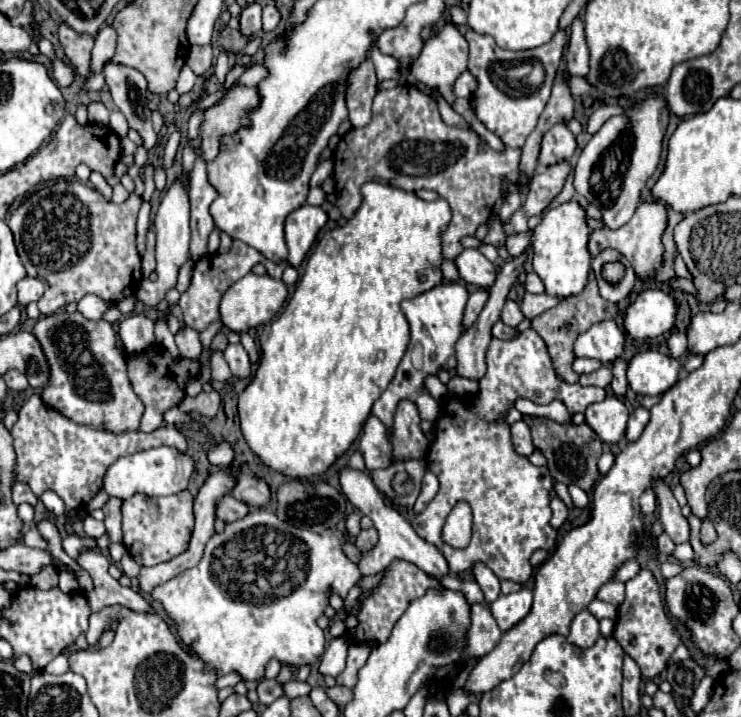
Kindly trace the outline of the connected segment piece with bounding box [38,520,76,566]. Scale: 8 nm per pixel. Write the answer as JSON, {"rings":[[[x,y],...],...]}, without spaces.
{"rings":[[[42,520],[40,524],[38,524],[38,530],[40,530],[40,534],[48,540],[48,552],[58,560],[58,562],[62,562],[62,564],[68,564],[68,566],[72,566],[76,560],[72,560],[62,548],[60,548],[60,534],[58,534],[58,528],[52,524],[52,522],[48,522],[48,520]]]}

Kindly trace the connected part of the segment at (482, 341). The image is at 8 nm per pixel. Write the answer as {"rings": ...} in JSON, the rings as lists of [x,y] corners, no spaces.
{"rings":[[[522,254],[522,256],[514,258],[512,262],[508,262],[508,264],[502,266],[502,270],[498,272],[498,278],[496,278],[494,286],[490,288],[490,298],[488,298],[482,314],[480,314],[478,320],[476,320],[470,328],[466,328],[466,332],[458,338],[458,342],[456,342],[456,356],[458,356],[456,372],[458,372],[460,376],[472,378],[472,380],[480,380],[480,378],[484,376],[484,372],[486,372],[486,350],[488,350],[488,344],[490,344],[490,340],[492,340],[492,324],[496,324],[496,322],[500,320],[500,312],[502,312],[502,306],[504,306],[504,302],[506,302],[506,296],[508,296],[514,280],[518,278],[518,274],[524,270],[524,258],[526,258],[526,254]]]}

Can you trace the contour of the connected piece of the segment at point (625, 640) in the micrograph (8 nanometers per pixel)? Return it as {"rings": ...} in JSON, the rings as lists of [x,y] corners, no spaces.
{"rings":[[[640,570],[632,580],[626,582],[626,600],[618,608],[614,638],[626,650],[626,654],[638,662],[644,678],[658,676],[666,668],[670,654],[680,644],[680,636],[676,634],[674,624],[666,614],[664,600],[658,592],[658,582],[650,570]]]}

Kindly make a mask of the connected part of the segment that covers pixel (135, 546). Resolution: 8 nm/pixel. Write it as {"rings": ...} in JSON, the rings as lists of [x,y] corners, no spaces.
{"rings":[[[188,490],[172,494],[172,496],[160,496],[152,498],[146,494],[136,494],[122,502],[122,532],[124,532],[124,544],[130,552],[130,556],[140,566],[156,566],[160,562],[166,562],[180,552],[188,548],[188,540],[194,528],[194,514],[192,514],[192,494]]]}

